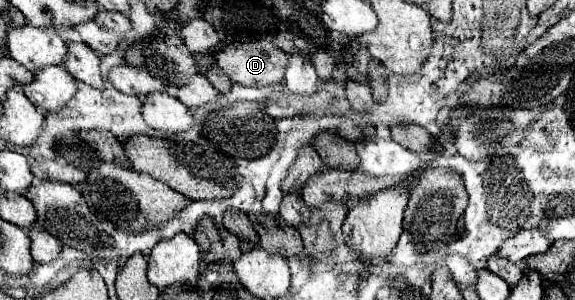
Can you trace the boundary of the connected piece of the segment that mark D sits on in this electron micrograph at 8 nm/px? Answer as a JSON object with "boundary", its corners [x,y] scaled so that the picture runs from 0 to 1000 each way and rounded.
{"boundary":[[[450,133],[440,147],[419,147],[412,160],[384,160],[374,180],[377,213],[384,233],[412,280],[423,287],[471,287],[496,273],[496,227],[499,227],[499,180],[475,153],[464,133]]]}

